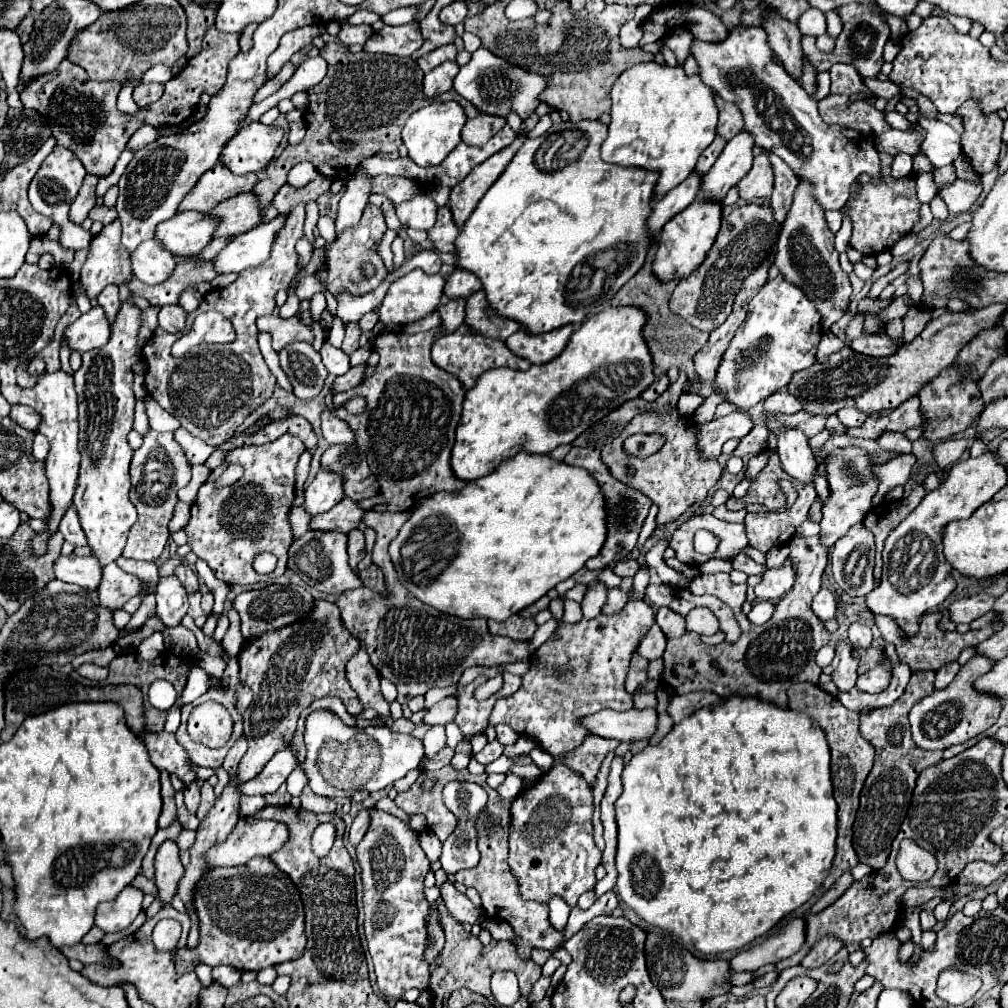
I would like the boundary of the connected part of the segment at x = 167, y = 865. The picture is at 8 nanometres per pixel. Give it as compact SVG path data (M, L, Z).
M164 841L156 853L156 889L162 907L170 905L172 897L178 893L178 881L184 875L184 867L178 857L178 845L174 841Z

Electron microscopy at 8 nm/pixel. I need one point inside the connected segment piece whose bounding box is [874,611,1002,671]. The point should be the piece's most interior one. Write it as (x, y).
(930, 649)

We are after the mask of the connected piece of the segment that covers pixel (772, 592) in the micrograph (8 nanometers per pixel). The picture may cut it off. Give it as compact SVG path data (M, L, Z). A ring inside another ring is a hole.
M786 559L786 565L766 569L762 581L754 587L758 599L780 599L786 595L796 581L796 569L792 567L792 559Z

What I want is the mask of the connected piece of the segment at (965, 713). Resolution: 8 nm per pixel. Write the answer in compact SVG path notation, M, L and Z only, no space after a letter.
M974 655L954 677L954 681L942 689L942 691L934 691L930 697L920 699L912 709L910 709L910 725L912 725L912 739L920 749L928 749L928 751L936 751L936 749L948 749L952 745L960 745L966 743L968 739L984 733L988 727L992 727L992 723L998 719L1000 715L1000 707L1002 701L998 701L992 695L982 695L978 691L974 691L972 683L984 675L986 671L992 669L992 661L982 657L982 655Z

